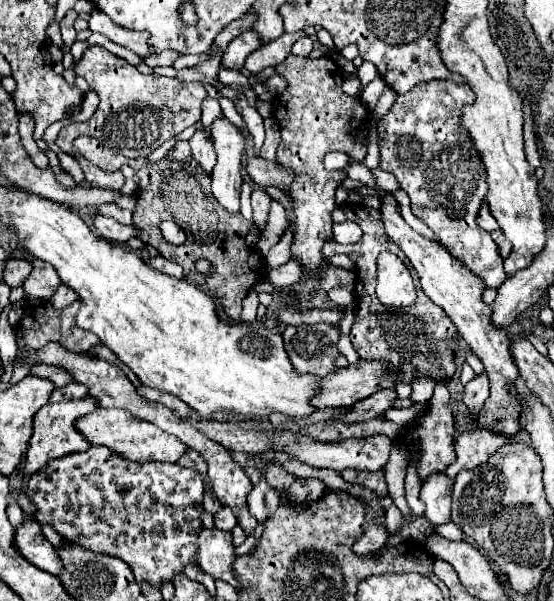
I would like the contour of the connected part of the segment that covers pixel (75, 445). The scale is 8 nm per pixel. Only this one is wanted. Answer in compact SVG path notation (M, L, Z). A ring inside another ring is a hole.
M83 396L83 398L77 398L77 400L65 400L65 402L59 402L59 404L45 404L37 414L35 414L35 422L33 422L33 436L29 440L29 450L25 454L25 482L23 482L23 492L19 496L19 506L23 508L23 514L27 518L33 516L35 512L35 504L25 496L25 484L29 480L29 476L33 472L37 472L39 468L43 468L49 460L53 458L61 458L69 452L85 452L89 448L85 436L81 436L81 432L77 432L77 420L93 410L97 410L97 402L91 398L91 396Z

